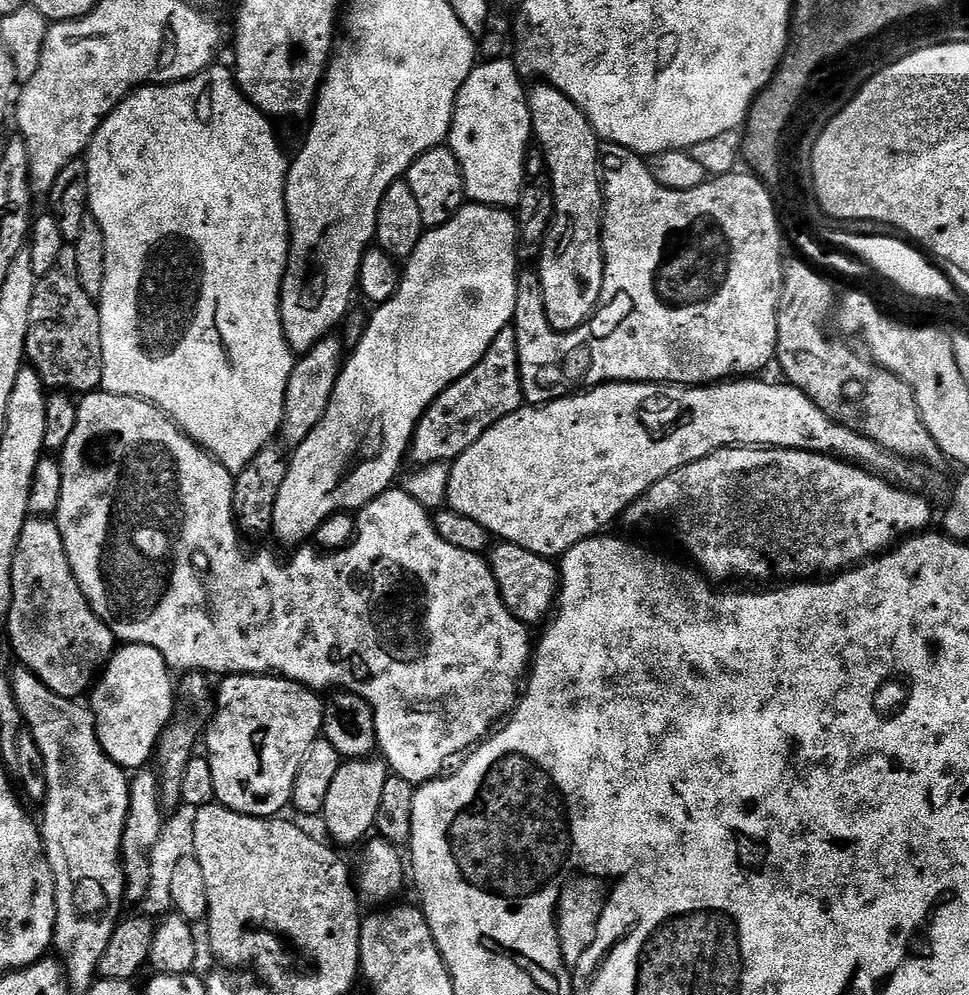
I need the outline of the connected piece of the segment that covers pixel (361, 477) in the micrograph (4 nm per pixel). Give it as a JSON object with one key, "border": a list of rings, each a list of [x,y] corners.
{"border":[[[475,202],[465,203],[450,222],[442,226],[425,231],[424,236],[418,242],[414,254],[408,257],[400,274],[400,285],[390,298],[390,302],[379,305],[376,312],[367,321],[364,336],[351,349],[350,355],[344,361],[344,369],[340,372],[338,382],[334,386],[334,394],[330,398],[330,406],[326,406],[326,414],[314,430],[310,430],[308,437],[301,444],[295,445],[291,453],[288,469],[286,470],[286,482],[282,482],[282,490],[278,494],[278,502],[274,506],[274,522],[272,523],[271,535],[277,536],[284,544],[300,546],[311,541],[316,535],[318,526],[326,522],[326,518],[335,516],[337,512],[355,513],[367,506],[371,500],[377,500],[382,493],[397,483],[401,475],[400,463],[406,460],[412,446],[412,435],[416,432],[418,422],[424,416],[429,406],[441,396],[447,388],[458,378],[462,378],[471,368],[480,361],[490,350],[494,338],[502,334],[502,330],[509,327],[516,318],[516,299],[518,298],[518,220],[511,211],[503,208],[493,208],[490,204],[478,204]]]}

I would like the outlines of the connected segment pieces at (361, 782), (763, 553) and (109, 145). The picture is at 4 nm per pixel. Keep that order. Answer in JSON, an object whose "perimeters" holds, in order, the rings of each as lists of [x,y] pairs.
{"perimeters":[[[[383,759],[344,760],[338,775],[332,781],[322,813],[324,828],[328,831],[327,839],[333,845],[356,844],[367,841],[378,818],[378,802],[382,802],[382,790],[390,775],[390,769]]],[[[733,446],[719,448],[706,458],[698,458],[698,462],[690,462],[654,482],[646,494],[638,497],[629,508],[624,511],[622,524],[628,528],[644,528],[647,524],[665,524],[672,531],[672,536],[692,555],[691,563],[709,581],[720,580],[772,580],[768,582],[812,582],[817,578],[835,578],[842,572],[850,572],[859,568],[861,564],[875,560],[877,556],[887,553],[893,546],[901,543],[909,536],[917,535],[929,527],[932,520],[932,508],[920,497],[916,490],[905,490],[889,480],[883,480],[873,472],[867,472],[858,464],[841,460],[831,454],[823,452],[799,452],[793,448],[745,448]]],[[[213,66],[192,76],[189,80],[179,80],[176,84],[154,84],[137,88],[131,92],[126,99],[120,103],[112,113],[106,117],[98,126],[94,138],[88,143],[86,153],[86,163],[88,165],[88,179],[86,187],[88,189],[87,211],[98,222],[98,226],[104,235],[104,245],[106,246],[106,282],[102,282],[102,295],[98,297],[98,307],[100,309],[100,329],[102,330],[102,382],[100,388],[105,392],[113,392],[119,396],[133,396],[139,400],[147,400],[154,407],[159,408],[169,420],[173,420],[194,443],[205,448],[226,470],[233,474],[242,471],[251,460],[267,444],[273,443],[277,439],[284,422],[284,403],[286,402],[286,386],[290,382],[292,365],[294,363],[294,353],[292,347],[286,342],[286,334],[282,330],[282,318],[280,317],[280,287],[284,281],[284,272],[288,268],[288,245],[290,243],[290,233],[288,231],[288,211],[286,210],[286,178],[288,177],[289,157],[284,157],[284,152],[280,149],[280,144],[276,141],[276,136],[272,133],[273,121],[264,113],[258,111],[256,107],[240,93],[236,86],[236,78],[231,67],[219,68]]]]}

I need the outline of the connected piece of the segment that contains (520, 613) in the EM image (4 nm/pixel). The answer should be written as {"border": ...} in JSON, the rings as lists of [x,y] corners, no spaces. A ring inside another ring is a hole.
{"border":[[[500,542],[491,549],[492,573],[498,582],[502,602],[514,618],[526,626],[543,625],[553,615],[560,594],[560,570],[549,557],[530,554],[522,546]]]}

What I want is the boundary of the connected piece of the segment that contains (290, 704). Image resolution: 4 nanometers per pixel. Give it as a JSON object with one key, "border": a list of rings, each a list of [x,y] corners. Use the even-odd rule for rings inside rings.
{"border":[[[233,674],[231,676],[225,676],[219,681],[218,695],[214,700],[214,711],[211,713],[210,723],[206,728],[206,740],[208,736],[208,749],[206,749],[206,755],[210,762],[210,771],[214,774],[216,799],[222,806],[226,806],[238,814],[276,818],[283,813],[280,811],[282,811],[284,807],[287,809],[289,805],[291,805],[292,791],[294,790],[294,782],[296,781],[296,775],[298,774],[298,766],[302,762],[306,750],[310,750],[310,745],[316,740],[321,739],[324,731],[325,701],[323,699],[319,700],[316,696],[319,695],[317,695],[313,689],[306,688],[303,684],[299,684],[293,680],[285,680],[284,677],[275,674]]]}

